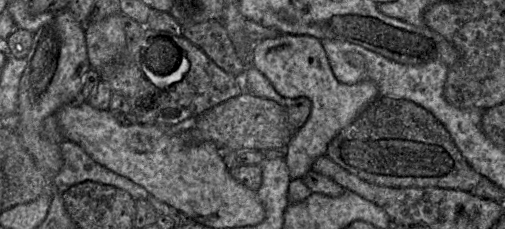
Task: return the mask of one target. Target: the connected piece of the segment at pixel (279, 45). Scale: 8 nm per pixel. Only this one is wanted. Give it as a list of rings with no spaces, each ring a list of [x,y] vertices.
[[[279,34],[275,38],[254,43],[251,65],[264,74],[285,99],[307,97],[312,102],[307,121],[294,132],[284,149],[291,179],[302,178],[318,157],[326,155],[330,141],[364,108],[380,97],[377,86],[371,80],[352,85],[338,81],[321,41],[309,35]]]

